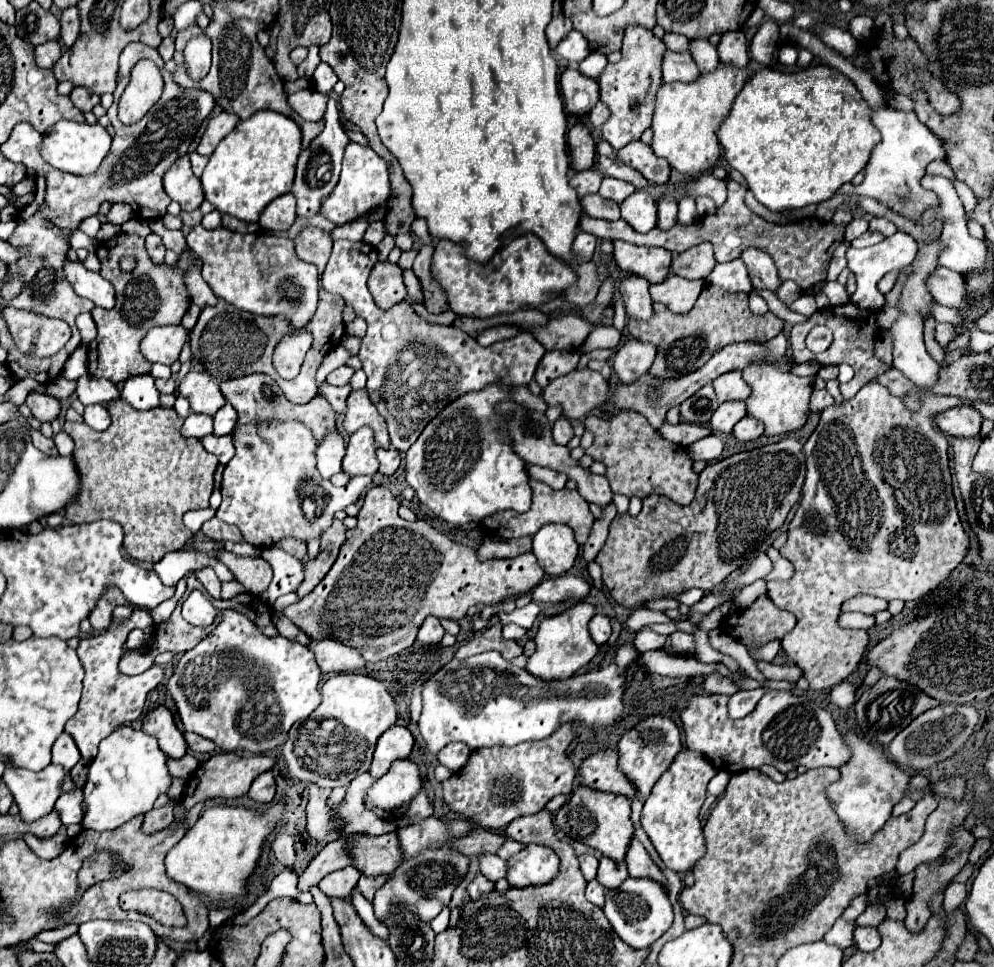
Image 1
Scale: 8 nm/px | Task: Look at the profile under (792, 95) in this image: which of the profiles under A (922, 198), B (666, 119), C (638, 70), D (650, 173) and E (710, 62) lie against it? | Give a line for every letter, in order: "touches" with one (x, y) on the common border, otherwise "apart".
A: touches (879, 137)
B: touches (727, 115)
C: apart
D: apart
E: apart

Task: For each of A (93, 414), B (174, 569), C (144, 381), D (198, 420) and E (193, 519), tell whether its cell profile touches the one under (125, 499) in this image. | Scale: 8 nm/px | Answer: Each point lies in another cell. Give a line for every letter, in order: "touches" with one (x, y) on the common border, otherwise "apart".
A: touches (97, 429)
B: touches (167, 553)
C: touches (136, 408)
D: touches (187, 436)
E: touches (185, 513)

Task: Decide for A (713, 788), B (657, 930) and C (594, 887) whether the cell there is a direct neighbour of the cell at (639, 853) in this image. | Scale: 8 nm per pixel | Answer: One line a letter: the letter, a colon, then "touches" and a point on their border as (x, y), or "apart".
A: apart
B: touches (650, 879)
C: apart

